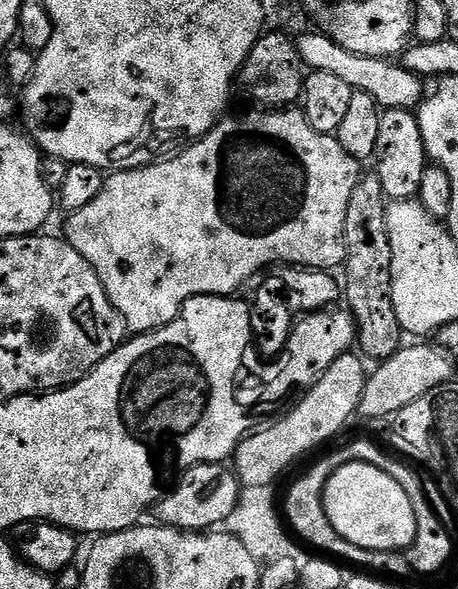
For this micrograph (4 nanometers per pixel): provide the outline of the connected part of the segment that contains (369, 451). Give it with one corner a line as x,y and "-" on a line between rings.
356,439
353,443
348,443
345,447
340,447
337,451
332,451
329,455
322,456
305,475
300,475
293,481
292,488
289,489
288,496
286,496
285,499
283,496
282,515
286,520
287,526
290,528
291,534
295,536
297,540
305,539
310,546
317,547
317,549
320,550
317,552
327,553
332,557
340,557
336,555
344,555
347,551
350,551
350,544
348,544
345,539
339,538
334,528
322,525
326,519
324,514
324,490
328,484
329,477
333,475
339,467
357,461
367,461
377,464
383,467
389,475
399,476
401,474
398,460
391,459
382,448
375,447
370,440

